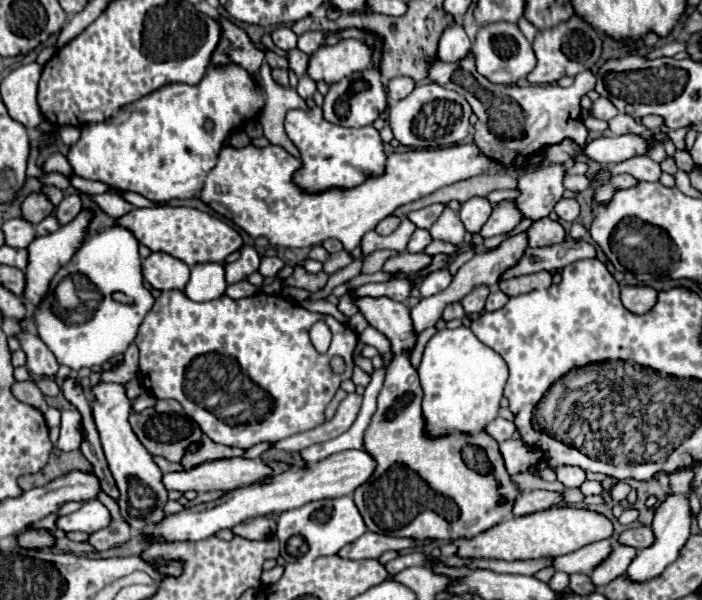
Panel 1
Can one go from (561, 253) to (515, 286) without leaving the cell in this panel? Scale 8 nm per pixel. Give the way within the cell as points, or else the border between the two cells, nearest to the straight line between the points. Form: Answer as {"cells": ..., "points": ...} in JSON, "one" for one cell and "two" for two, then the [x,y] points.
{"cells":"two","points":[[501,279],[508,279],[514,276],[521,276],[526,274],[535,274],[536,272],[541,271],[548,271],[552,273]]}

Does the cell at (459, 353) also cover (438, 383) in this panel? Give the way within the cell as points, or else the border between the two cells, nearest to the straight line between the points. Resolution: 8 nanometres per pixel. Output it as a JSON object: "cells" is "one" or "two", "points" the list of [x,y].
{"cells":"one","points":[[452,368]]}

